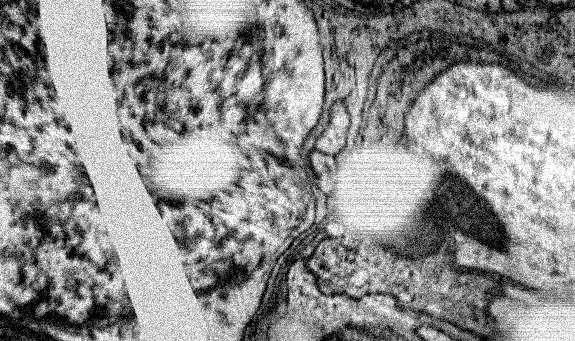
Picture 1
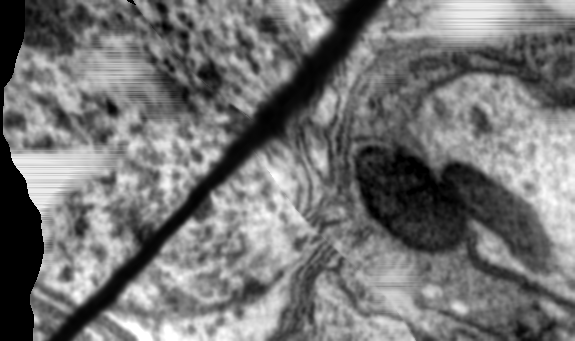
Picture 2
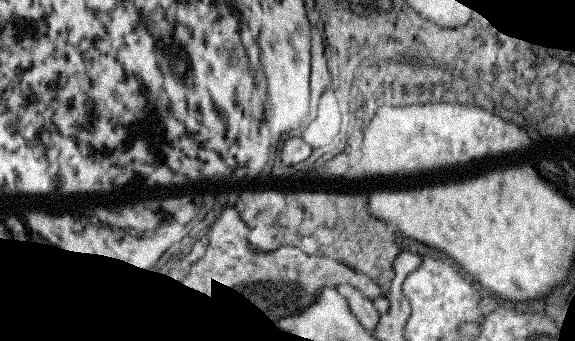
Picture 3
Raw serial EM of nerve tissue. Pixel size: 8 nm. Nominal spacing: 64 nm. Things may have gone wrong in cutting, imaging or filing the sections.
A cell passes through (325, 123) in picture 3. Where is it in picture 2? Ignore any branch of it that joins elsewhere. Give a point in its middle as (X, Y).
(325, 113)

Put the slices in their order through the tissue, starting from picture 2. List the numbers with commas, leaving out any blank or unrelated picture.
2, 1, 3

